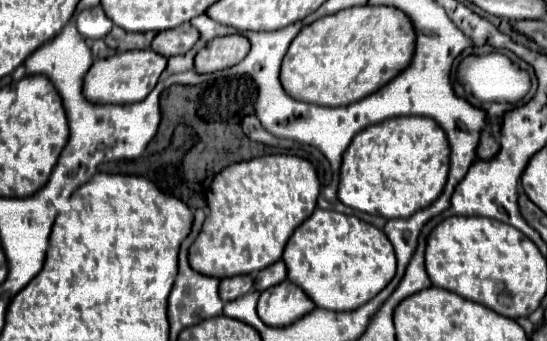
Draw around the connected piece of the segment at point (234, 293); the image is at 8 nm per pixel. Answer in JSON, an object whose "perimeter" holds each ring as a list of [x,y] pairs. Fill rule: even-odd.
{"perimeter":[[[250,274],[232,276],[232,278],[220,282],[220,298],[224,302],[230,302],[230,300],[236,300],[236,298],[248,294],[252,288],[254,288],[254,278]]]}

